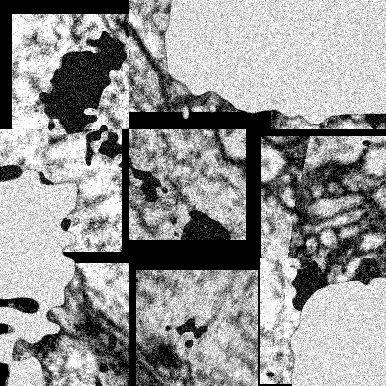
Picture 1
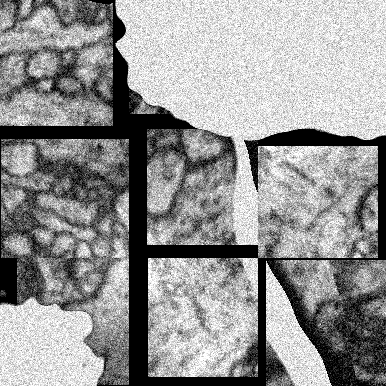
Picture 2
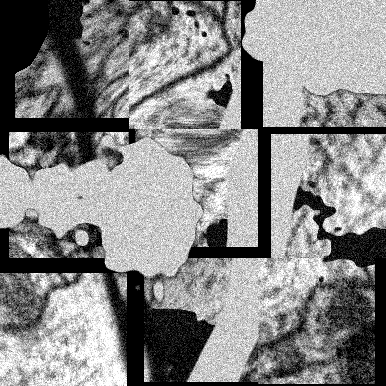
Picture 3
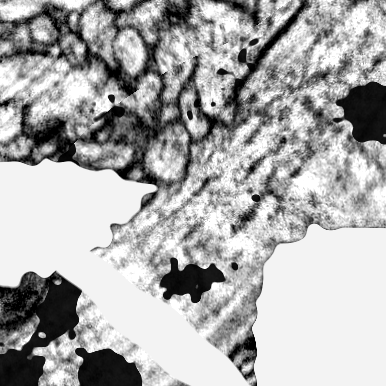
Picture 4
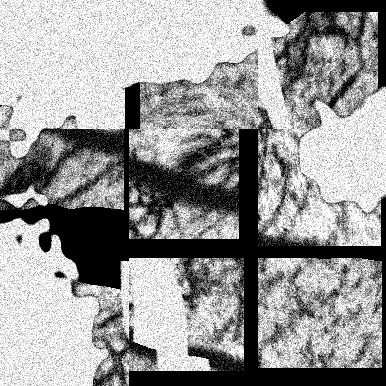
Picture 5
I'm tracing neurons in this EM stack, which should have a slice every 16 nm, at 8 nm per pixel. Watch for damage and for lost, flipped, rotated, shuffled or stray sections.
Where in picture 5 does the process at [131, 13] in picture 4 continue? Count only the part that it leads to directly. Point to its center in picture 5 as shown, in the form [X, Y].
[118, 331]

